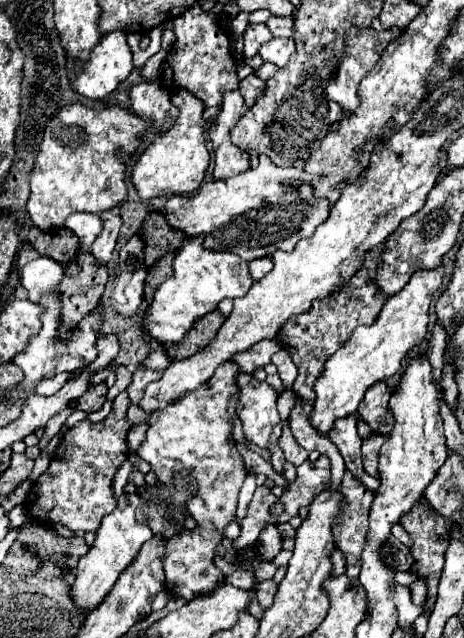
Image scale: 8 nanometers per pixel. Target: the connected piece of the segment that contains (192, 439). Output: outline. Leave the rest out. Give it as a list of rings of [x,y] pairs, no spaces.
[[[234,360],[220,364],[198,392],[192,392],[186,400],[178,400],[178,404],[172,404],[166,412],[152,412],[146,438],[136,450],[138,456],[152,466],[162,484],[174,486],[176,472],[188,472],[196,482],[196,492],[184,502],[186,510],[196,520],[196,528],[184,530],[182,536],[172,536],[164,556],[166,590],[186,600],[224,584],[224,574],[214,564],[214,556],[224,538],[224,528],[236,520],[238,492],[248,476],[232,436],[236,406],[240,402],[238,374],[240,368]]]

